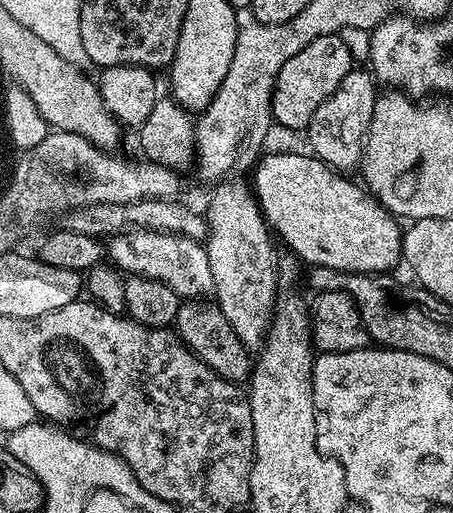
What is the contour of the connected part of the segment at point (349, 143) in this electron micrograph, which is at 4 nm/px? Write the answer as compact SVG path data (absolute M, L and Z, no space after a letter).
M354 67L338 83L338 87L314 111L314 119L310 119L306 130L308 136L307 148L320 161L337 171L349 171L361 164L364 156L364 142L368 136L368 130L373 128L376 113L376 89L377 82L373 74L364 67Z

